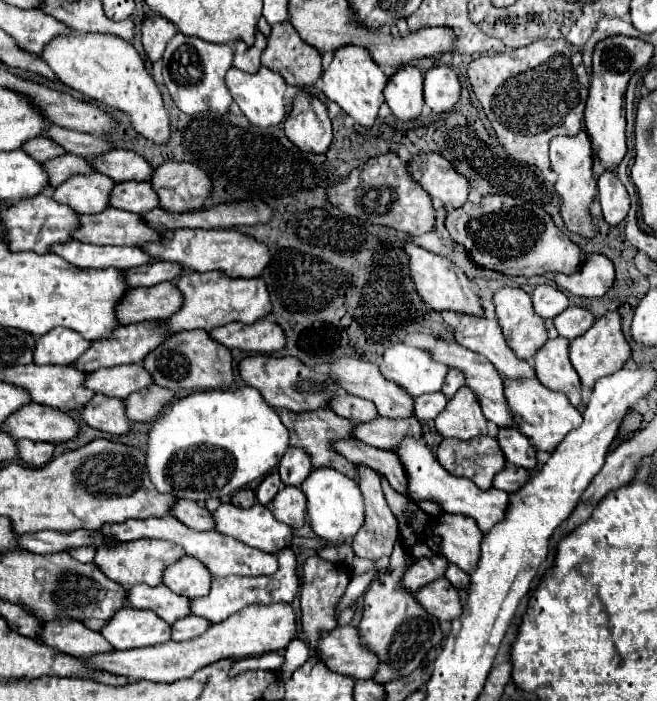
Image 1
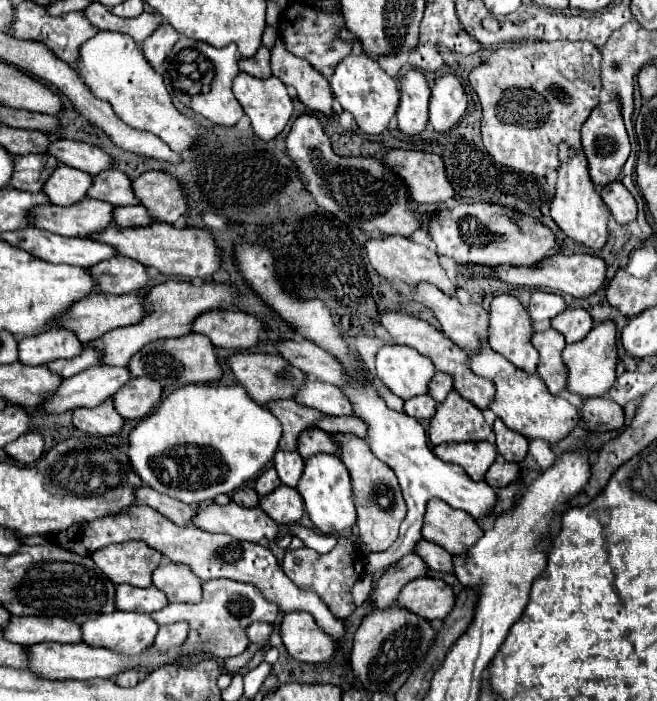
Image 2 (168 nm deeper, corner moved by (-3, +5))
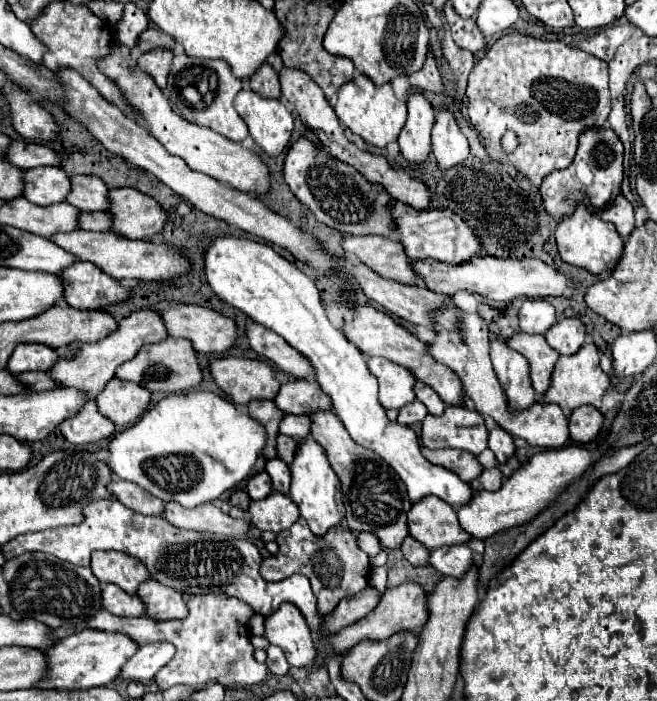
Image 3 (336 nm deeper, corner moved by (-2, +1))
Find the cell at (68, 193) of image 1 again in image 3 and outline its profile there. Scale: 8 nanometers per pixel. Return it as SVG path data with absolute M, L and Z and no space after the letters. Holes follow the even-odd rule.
M35 167L25 171L25 199L35 205L61 203L71 193L71 179L61 167Z

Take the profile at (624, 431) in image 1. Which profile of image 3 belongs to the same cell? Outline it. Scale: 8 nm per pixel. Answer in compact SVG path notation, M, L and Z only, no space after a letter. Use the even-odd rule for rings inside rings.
M583 405L575 409L569 417L569 435L577 443L589 443L597 437L603 427L603 413L593 405Z

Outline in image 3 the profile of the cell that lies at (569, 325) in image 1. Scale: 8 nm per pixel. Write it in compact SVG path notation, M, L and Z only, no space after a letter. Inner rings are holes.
M567 317L549 329L545 339L561 355L573 355L585 343L585 325L577 317Z

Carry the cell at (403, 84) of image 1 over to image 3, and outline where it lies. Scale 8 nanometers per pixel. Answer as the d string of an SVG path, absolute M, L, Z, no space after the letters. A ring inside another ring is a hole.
M409 93L409 117L399 135L401 153L411 163L423 163L431 153L431 127L435 123L435 109L423 93Z

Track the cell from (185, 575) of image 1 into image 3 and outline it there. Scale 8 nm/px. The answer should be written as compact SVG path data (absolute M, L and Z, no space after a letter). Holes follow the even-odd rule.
M147 579L139 585L137 595L147 605L147 617L151 619L183 619L187 617L187 601L185 595L177 589L165 587L155 579Z

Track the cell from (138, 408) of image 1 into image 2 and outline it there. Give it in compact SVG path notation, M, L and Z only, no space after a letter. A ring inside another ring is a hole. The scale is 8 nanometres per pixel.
M140 377L122 385L112 397L114 407L122 419L142 419L150 415L162 399L160 383Z

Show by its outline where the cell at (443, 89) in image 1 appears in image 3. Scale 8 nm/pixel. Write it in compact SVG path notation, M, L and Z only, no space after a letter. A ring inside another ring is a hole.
M439 109L431 133L433 155L439 163L439 169L453 167L467 159L469 143L467 137L459 131L455 115L449 109Z

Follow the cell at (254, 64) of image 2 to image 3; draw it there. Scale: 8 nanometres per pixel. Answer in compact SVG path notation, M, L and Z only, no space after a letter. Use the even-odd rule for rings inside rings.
M263 63L251 77L249 77L249 89L263 97L281 97L279 77L275 69L269 63Z

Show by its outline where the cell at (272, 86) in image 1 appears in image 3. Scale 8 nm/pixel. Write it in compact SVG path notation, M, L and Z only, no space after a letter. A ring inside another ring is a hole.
M251 89L239 91L235 109L249 127L253 141L271 157L279 155L291 141L293 115L281 99L267 99Z

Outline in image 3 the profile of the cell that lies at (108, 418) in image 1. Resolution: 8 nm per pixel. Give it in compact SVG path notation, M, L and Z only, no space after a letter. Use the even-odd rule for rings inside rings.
M89 401L79 415L63 421L59 425L63 437L69 443L85 445L85 443L97 443L101 439L109 439L115 433L115 425L111 419L103 417L97 409L95 401Z

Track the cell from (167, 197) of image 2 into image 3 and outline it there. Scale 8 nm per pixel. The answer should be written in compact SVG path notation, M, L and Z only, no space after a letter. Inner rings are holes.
M121 187L109 191L113 231L129 239L151 239L159 235L167 223L167 211L149 195L133 189Z

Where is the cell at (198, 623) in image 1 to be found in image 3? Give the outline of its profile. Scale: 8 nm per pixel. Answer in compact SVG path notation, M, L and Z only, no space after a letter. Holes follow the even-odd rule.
M155 641L155 643L145 643L139 647L139 651L127 661L123 667L123 679L125 681L149 681L155 677L155 673L171 661L175 655L175 647L167 641Z

